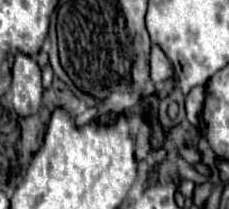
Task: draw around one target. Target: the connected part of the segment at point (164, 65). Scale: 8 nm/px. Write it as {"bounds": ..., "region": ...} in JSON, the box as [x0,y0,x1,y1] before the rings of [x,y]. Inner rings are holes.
{"bounds":[150,45,174,83],"region":[[[152,45],[152,55],[150,55],[150,75],[156,83],[166,81],[170,77],[174,77],[174,69],[170,65],[170,59],[162,53],[162,49],[158,45]]]}

